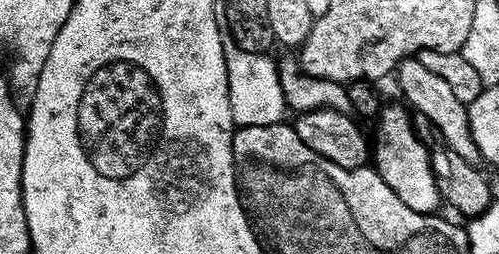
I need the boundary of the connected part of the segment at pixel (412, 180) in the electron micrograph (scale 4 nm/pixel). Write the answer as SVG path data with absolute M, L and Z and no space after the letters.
M387 106L383 110L382 118L377 120L376 163L378 159L378 164L376 164L376 170L378 177L384 180L388 189L392 189L392 193L396 193L396 196L400 197L408 208L420 215L434 217L439 214L438 206L441 208L444 200L434 176L434 166L430 160L431 150L424 139L422 143L421 137L414 132L414 123L410 120L411 112L405 106L402 107Z

